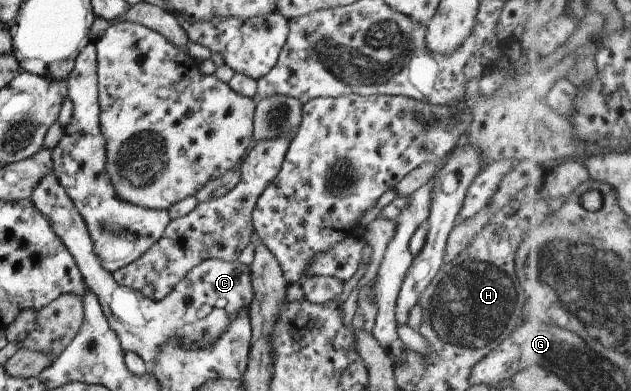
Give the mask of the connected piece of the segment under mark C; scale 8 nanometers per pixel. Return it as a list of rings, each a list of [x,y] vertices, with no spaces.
[[[52,173],[39,179],[29,200],[44,215],[44,218],[48,219],[48,224],[50,224],[54,234],[70,251],[78,270],[83,276],[87,290],[94,293],[107,323],[116,333],[122,352],[130,351],[137,354],[148,367],[155,364],[159,349],[168,339],[175,339],[184,347],[210,347],[228,328],[239,310],[248,312],[253,297],[249,265],[242,264],[238,260],[232,262],[221,261],[220,259],[203,260],[200,264],[194,266],[192,270],[189,270],[185,277],[181,278],[164,298],[159,301],[154,298],[149,299],[140,291],[119,285],[112,278],[112,273],[102,268],[99,258],[93,253],[92,243],[80,213],[73,206],[64,188],[60,186],[57,178]]]

